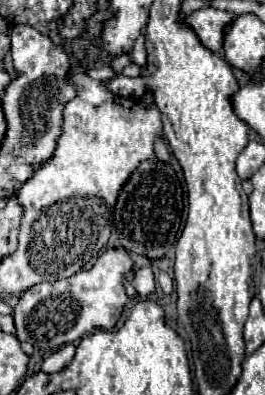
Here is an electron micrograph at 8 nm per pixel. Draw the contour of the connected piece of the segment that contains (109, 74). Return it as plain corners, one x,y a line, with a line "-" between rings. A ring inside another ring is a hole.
103,65
103,67
97,67
97,69
89,69
87,75
93,77
93,79
101,79
101,81
107,81
107,79
115,79
117,77
117,73
115,73
115,69
111,65

